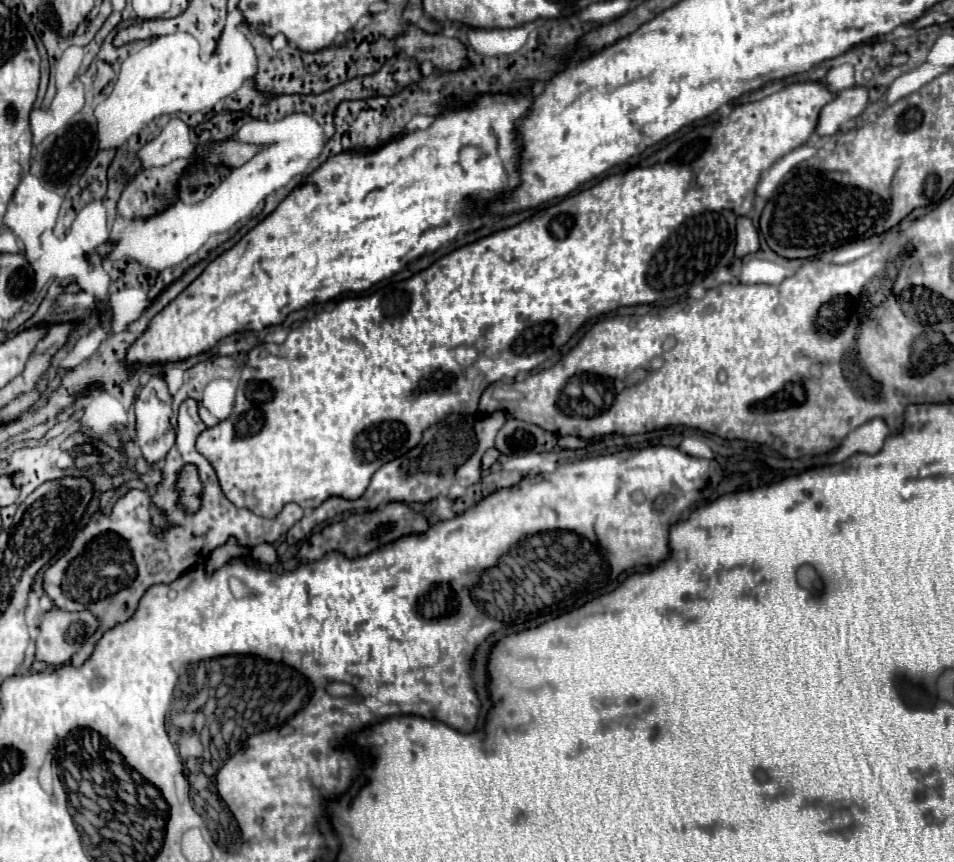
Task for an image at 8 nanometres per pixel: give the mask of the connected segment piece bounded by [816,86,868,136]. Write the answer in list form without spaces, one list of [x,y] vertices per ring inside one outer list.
[[[854,86],[838,92],[836,100],[824,106],[816,134],[820,136],[834,134],[844,122],[860,116],[866,106],[868,106],[868,90],[864,86]]]

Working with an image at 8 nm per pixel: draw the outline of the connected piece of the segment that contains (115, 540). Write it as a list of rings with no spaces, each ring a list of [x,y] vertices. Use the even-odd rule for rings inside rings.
[[[188,398],[182,402],[178,412],[178,434],[176,444],[170,450],[166,458],[164,468],[164,482],[160,484],[154,502],[166,510],[168,520],[172,520],[176,526],[170,530],[164,538],[156,538],[150,532],[150,496],[142,490],[130,490],[124,498],[120,498],[112,510],[110,516],[96,514],[90,518],[86,528],[82,530],[82,542],[76,556],[68,554],[68,560],[54,562],[44,572],[44,590],[52,598],[52,602],[62,610],[92,610],[100,618],[100,628],[96,634],[86,640],[82,650],[72,658],[74,666],[82,666],[102,634],[116,624],[126,622],[136,606],[138,600],[144,596],[144,592],[154,584],[170,584],[184,572],[196,568],[202,564],[210,552],[218,546],[224,546],[228,538],[236,538],[238,546],[258,546],[262,542],[274,544],[282,534],[286,534],[302,516],[302,508],[298,504],[286,504],[284,510],[268,520],[256,516],[252,510],[240,510],[236,508],[222,492],[214,466],[196,450],[196,438],[200,432],[206,430],[206,424],[198,416],[198,402]],[[192,464],[198,468],[198,476],[202,480],[202,492],[200,492],[200,508],[196,512],[186,512],[186,508],[180,504],[180,490],[178,490],[178,474],[180,470]],[[158,552],[166,554],[166,560],[156,560],[148,556],[156,556]]]

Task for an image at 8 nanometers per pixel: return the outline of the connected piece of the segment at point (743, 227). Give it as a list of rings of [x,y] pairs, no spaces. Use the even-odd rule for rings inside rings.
[[[738,218],[738,224],[736,224],[736,256],[738,258],[744,258],[746,254],[752,254],[752,252],[758,252],[760,248],[760,240],[758,240],[758,232],[752,224],[750,218]]]

